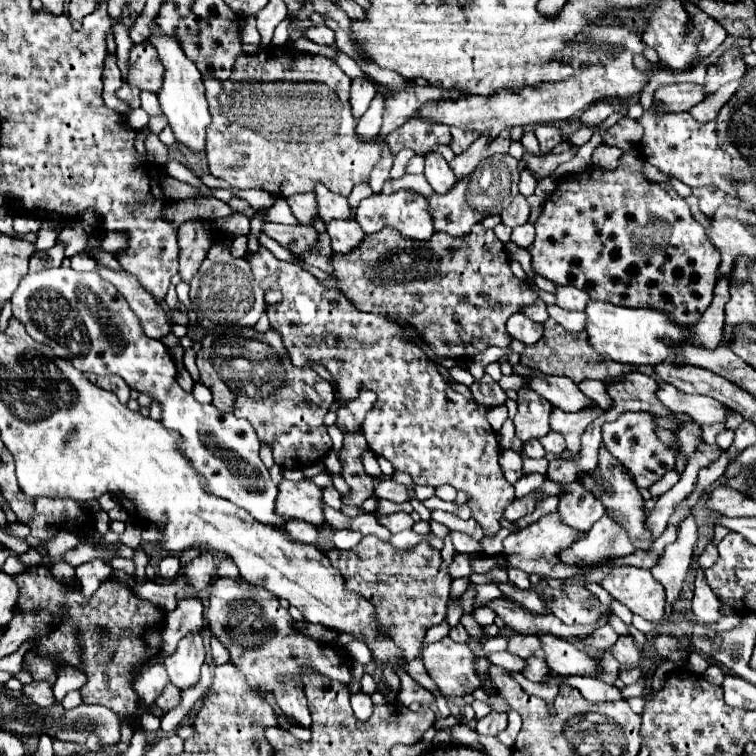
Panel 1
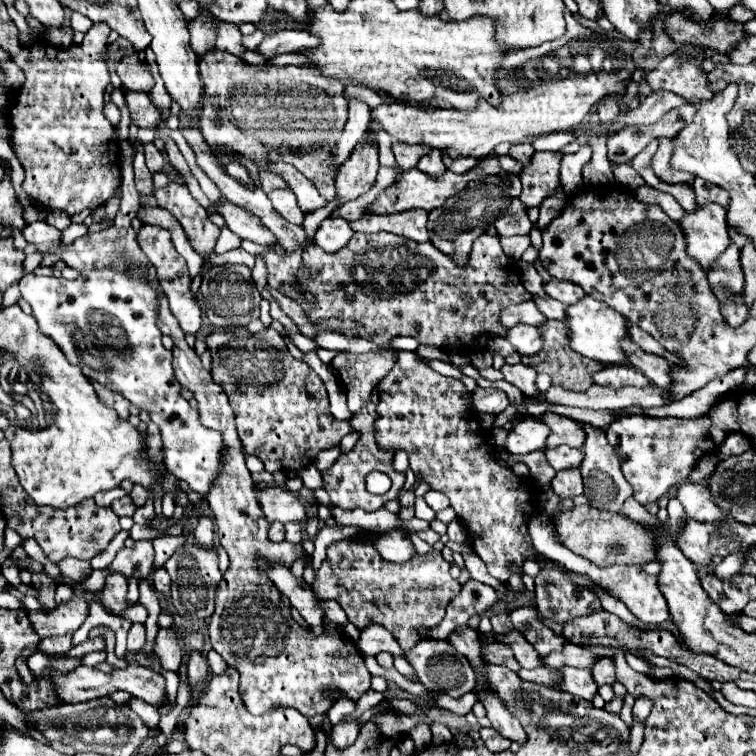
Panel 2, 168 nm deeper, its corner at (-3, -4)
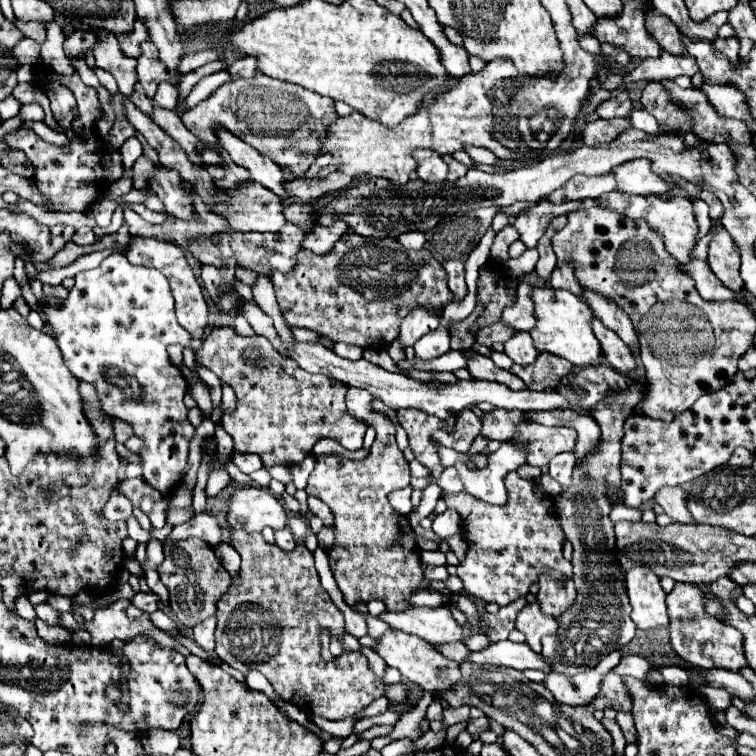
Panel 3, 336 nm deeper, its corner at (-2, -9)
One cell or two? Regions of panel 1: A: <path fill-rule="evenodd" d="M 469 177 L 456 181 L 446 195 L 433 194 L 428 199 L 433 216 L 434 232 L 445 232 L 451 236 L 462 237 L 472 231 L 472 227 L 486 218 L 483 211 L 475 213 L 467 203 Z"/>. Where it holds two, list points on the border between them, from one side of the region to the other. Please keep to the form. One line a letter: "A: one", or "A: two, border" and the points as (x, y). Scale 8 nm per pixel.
A: one

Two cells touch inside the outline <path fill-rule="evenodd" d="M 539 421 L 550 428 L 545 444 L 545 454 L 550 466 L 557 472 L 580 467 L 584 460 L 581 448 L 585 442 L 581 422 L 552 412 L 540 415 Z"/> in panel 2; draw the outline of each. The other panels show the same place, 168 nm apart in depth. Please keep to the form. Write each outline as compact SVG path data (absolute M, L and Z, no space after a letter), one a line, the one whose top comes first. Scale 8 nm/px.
M552 412L540 415L539 421L542 421L550 428L550 435L546 439L545 450L562 445L573 448L582 448L584 446L585 431L584 428L581 428L581 422Z
M566 445L545 450L545 454L548 463L557 472L565 469L576 469L580 467L582 460L584 460L581 448L567 447Z

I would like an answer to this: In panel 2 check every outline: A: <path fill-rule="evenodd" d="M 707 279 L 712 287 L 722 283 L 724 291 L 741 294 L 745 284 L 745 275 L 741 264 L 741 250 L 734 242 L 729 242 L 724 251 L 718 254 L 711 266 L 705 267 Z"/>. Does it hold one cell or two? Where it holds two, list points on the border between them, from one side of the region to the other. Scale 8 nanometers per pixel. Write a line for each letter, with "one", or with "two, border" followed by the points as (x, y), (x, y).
A: one

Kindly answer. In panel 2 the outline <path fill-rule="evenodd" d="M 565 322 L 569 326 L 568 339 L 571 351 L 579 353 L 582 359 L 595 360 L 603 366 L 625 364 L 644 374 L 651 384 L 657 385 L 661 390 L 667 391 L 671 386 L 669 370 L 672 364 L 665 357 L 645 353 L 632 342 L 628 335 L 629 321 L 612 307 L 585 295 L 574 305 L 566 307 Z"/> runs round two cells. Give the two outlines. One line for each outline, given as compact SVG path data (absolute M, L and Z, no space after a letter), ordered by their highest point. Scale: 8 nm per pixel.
M585 295L574 305L565 309L565 322L569 326L568 339L572 352L579 353L582 359L595 360L603 366L627 364L627 357L621 348L621 341L629 338L629 321L605 303Z
M629 338L621 341L621 348L624 350L624 356L627 357L627 366L637 369L648 378L651 384L657 385L661 390L668 390L671 386L669 370L672 364L665 357L645 353Z

